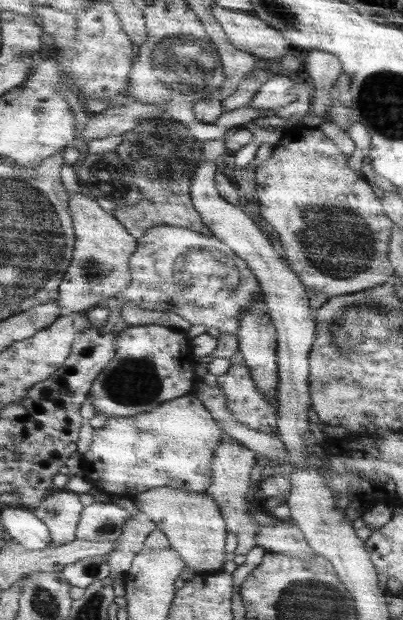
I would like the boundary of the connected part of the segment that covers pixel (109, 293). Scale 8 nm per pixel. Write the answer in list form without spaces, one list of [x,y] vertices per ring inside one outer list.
[[[72,194],[70,208],[78,240],[72,266],[60,286],[58,304],[66,314],[86,314],[94,310],[100,300],[120,298],[120,294],[132,286],[132,258],[140,248],[140,240],[114,214],[106,212],[86,194]]]

